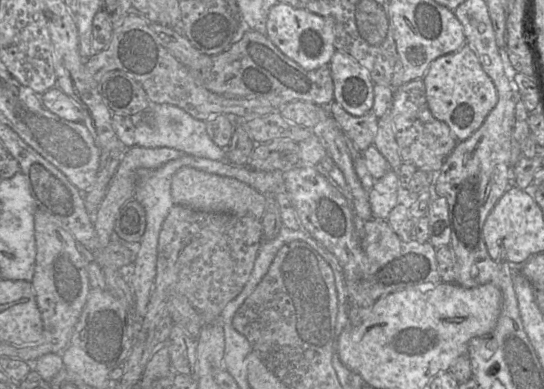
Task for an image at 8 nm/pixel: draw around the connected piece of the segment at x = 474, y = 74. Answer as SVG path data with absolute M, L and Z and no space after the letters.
M466 43L459 50L434 60L422 80L431 114L450 128L457 141L469 138L497 103L497 91L492 80Z

